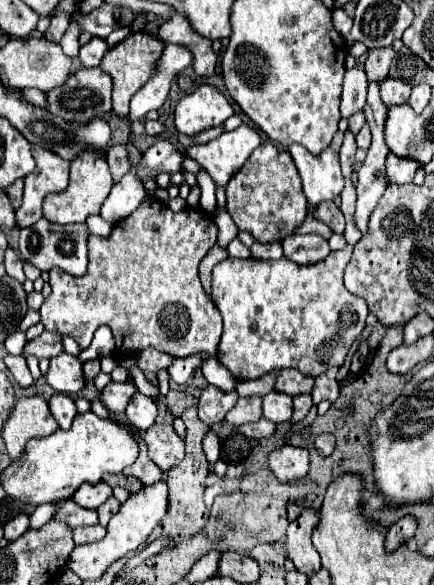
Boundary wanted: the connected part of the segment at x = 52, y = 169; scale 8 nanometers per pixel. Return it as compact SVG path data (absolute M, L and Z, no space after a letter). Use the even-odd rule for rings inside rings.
M33 146L33 158L37 166L25 178L23 204L17 210L17 218L27 224L33 224L43 216L41 214L43 198L47 194L61 192L69 182L69 162L67 160L39 146Z

